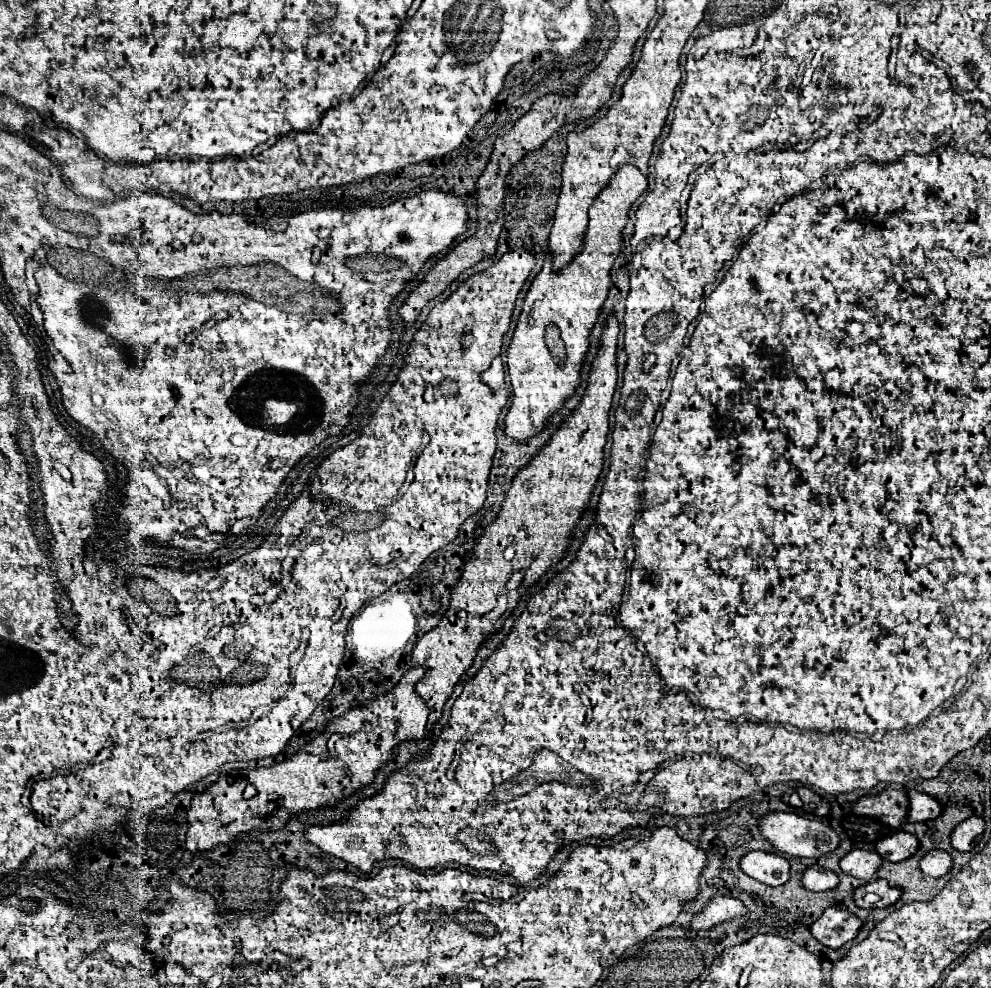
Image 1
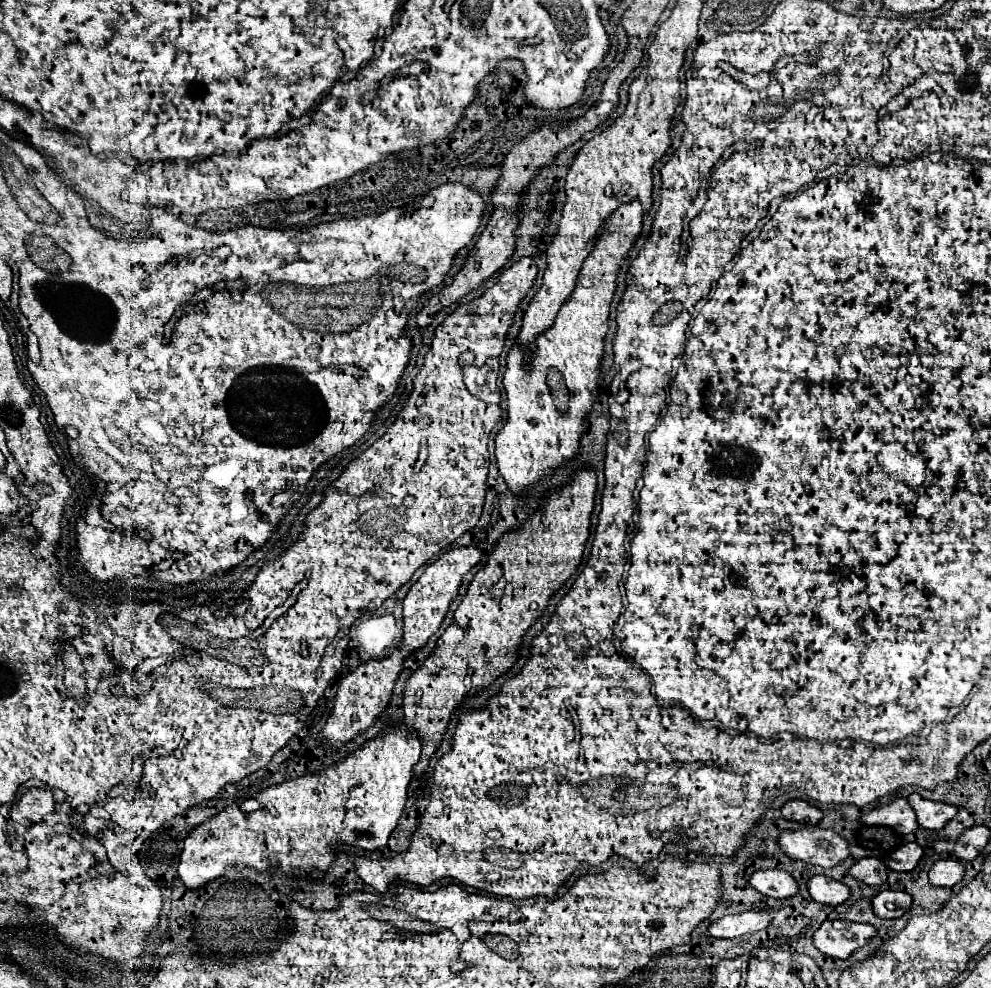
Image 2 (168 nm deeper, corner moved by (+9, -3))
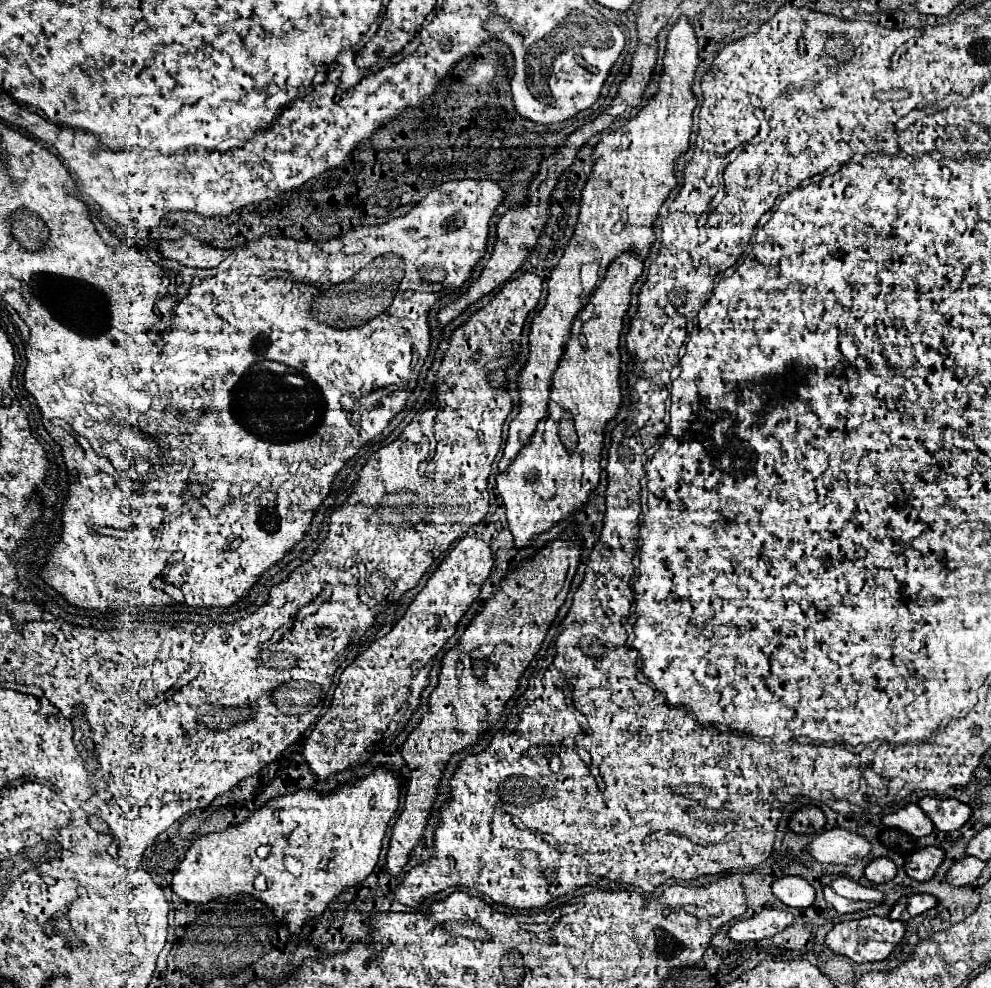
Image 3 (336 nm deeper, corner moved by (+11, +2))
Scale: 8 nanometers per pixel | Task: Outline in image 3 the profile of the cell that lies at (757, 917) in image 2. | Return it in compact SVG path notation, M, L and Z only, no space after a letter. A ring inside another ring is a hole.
M763 910L761 914L755 914L749 920L741 920L735 926L729 928L729 938L735 942L753 942L769 938L785 928L793 926L793 914L785 910Z

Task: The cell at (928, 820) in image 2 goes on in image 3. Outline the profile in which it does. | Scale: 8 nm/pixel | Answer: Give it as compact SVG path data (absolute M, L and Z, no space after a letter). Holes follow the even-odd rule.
M921 798L919 800L921 810L933 820L935 830L941 832L953 832L959 830L969 818L971 818L971 806L955 800L955 798Z

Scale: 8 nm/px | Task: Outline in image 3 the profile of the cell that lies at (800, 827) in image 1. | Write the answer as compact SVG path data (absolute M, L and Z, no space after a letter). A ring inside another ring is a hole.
M843 828L823 830L809 844L809 852L819 862L831 864L855 864L871 852L871 844L867 838L855 832L847 832Z

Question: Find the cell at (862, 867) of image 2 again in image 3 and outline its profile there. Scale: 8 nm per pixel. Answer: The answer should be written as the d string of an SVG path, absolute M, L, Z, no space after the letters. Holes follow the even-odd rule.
M875 858L867 868L865 868L865 878L871 880L873 884L883 884L893 880L897 874L897 868L893 860L889 858Z

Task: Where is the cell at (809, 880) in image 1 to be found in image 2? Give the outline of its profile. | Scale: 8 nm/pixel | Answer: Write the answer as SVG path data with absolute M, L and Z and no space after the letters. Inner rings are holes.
M813 875L807 881L807 891L815 901L827 903L827 905L841 905L849 897L847 885L843 885L841 881L829 879L825 875Z

